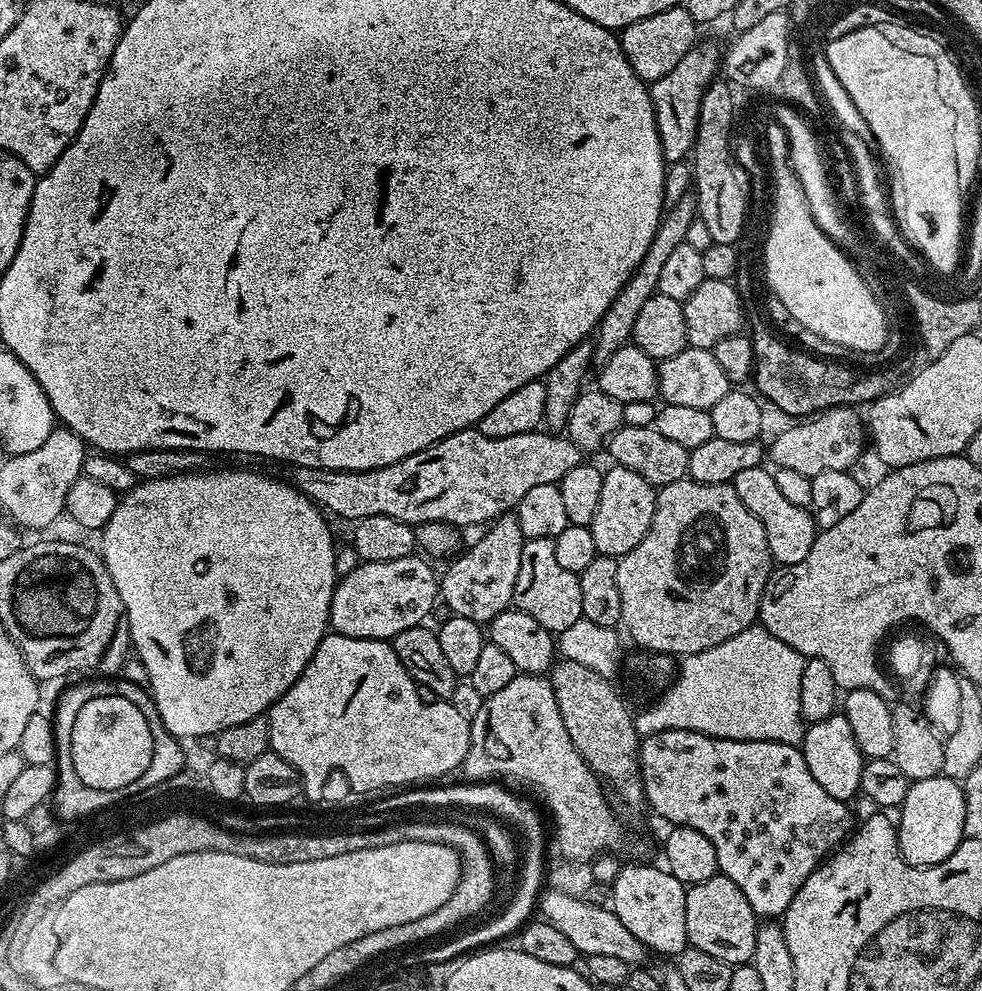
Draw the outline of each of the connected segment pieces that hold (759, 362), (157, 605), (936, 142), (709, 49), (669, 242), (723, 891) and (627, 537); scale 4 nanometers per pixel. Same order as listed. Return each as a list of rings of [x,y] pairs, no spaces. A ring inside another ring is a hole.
[[[763,311],[756,312],[753,316],[751,313],[750,328],[751,324],[750,335],[754,346],[752,376],[756,380],[755,391],[765,401],[768,399],[778,411],[792,416],[788,418],[808,418],[847,401],[844,400],[848,396],[846,385],[828,384],[829,365],[821,357],[799,347],[791,348],[787,339],[773,331]]]
[[[216,468],[213,472],[202,471],[141,479],[117,499],[114,514],[110,514],[107,526],[99,533],[98,552],[122,598],[124,612],[128,615],[131,647],[142,666],[146,666],[146,674],[150,674],[148,688],[166,730],[177,738],[211,736],[230,726],[238,726],[238,722],[250,722],[250,718],[265,715],[272,703],[282,698],[282,694],[286,694],[290,686],[294,686],[302,670],[306,670],[310,658],[314,658],[314,650],[318,650],[322,638],[329,631],[330,602],[338,579],[332,532],[324,521],[325,513],[310,497],[300,493],[287,479],[275,480],[264,472],[251,472],[248,468]],[[200,620],[208,624],[208,644],[212,644],[212,664],[208,664],[208,672],[204,672],[204,676],[196,676],[192,668],[187,668],[184,656],[184,636],[188,628],[196,628]]]
[[[855,32],[854,34],[842,34],[842,38],[834,38],[827,43],[823,49],[826,58],[829,60],[830,69],[838,76],[838,82],[846,88],[846,92],[850,94],[850,98],[854,100],[854,106],[858,106],[859,113],[866,120],[867,126],[872,131],[872,139],[875,147],[878,149],[879,155],[884,155],[888,159],[888,174],[886,176],[892,179],[892,190],[890,188],[890,212],[895,219],[896,226],[903,233],[903,237],[907,240],[917,253],[927,263],[933,272],[939,268],[950,268],[953,264],[959,265],[962,260],[962,242],[960,246],[960,215],[965,215],[966,201],[961,196],[956,196],[956,160],[952,160],[952,116],[948,116],[948,108],[944,108],[944,104],[940,104],[940,96],[936,96],[936,84],[932,84],[932,64],[928,64],[928,60],[920,60],[919,58],[909,58],[904,52],[893,50],[892,44],[884,41],[884,36],[876,36],[874,34],[862,34]]]
[[[697,43],[670,70],[670,74],[662,74],[662,78],[651,81],[650,91],[652,105],[656,115],[656,125],[660,135],[660,145],[664,151],[665,161],[680,162],[684,156],[693,151],[698,130],[698,114],[704,92],[717,79],[722,68],[722,52],[712,44]],[[717,72],[717,76],[716,76]]]
[[[692,194],[684,196],[677,204],[671,205],[671,208],[664,214],[658,230],[654,234],[654,242],[650,242],[650,250],[646,250],[646,258],[642,258],[642,262],[636,268],[636,273],[622,286],[622,290],[616,295],[614,302],[610,302],[606,314],[596,325],[594,356],[597,361],[609,360],[617,350],[631,341],[634,321],[638,318],[638,310],[642,310],[646,298],[657,295],[656,287],[658,278],[662,274],[663,264],[677,246],[684,244],[686,230],[690,230],[690,222],[697,219],[696,197]]]
[[[717,874],[714,878],[706,878],[706,882],[698,882],[688,888],[686,894],[686,934],[689,945],[698,950],[706,950],[713,958],[722,958],[722,962],[733,966],[746,964],[754,954],[754,938],[758,927],[756,911],[746,902],[746,894],[730,878]]]
[[[612,466],[604,472],[602,495],[598,497],[598,510],[594,510],[594,518],[590,525],[594,534],[594,546],[601,556],[623,558],[650,530],[650,522],[656,509],[657,489],[642,474],[634,474],[634,470],[626,470]]]

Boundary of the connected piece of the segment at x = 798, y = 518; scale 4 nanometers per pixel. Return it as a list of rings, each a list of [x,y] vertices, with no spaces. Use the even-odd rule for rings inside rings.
[[[767,467],[751,468],[742,470],[734,474],[732,479],[732,489],[742,498],[742,506],[762,522],[762,530],[766,530],[766,542],[772,555],[773,561],[777,565],[797,564],[810,554],[810,546],[814,546],[818,527],[816,518],[811,511],[802,506],[794,506],[778,490],[778,485],[774,483],[772,472]]]

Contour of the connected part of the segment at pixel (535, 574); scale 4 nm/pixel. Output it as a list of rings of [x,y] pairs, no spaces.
[[[534,538],[524,541],[522,563],[518,566],[518,582],[514,582],[512,604],[519,612],[530,614],[530,618],[534,618],[538,626],[553,634],[566,630],[566,626],[574,626],[574,622],[582,619],[584,611],[579,575],[565,570],[558,563],[554,540]]]

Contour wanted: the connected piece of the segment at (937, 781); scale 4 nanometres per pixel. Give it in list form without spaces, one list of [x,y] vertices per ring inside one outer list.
[[[946,775],[934,778],[922,778],[911,781],[904,803],[898,809],[898,835],[900,853],[907,864],[915,868],[929,868],[932,864],[941,864],[965,839],[964,819],[966,802],[964,789],[957,781]]]

